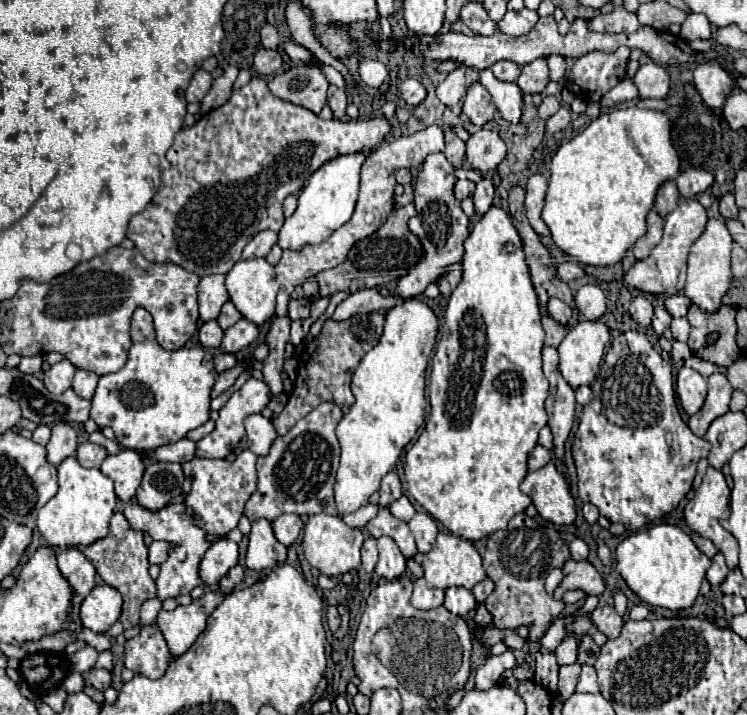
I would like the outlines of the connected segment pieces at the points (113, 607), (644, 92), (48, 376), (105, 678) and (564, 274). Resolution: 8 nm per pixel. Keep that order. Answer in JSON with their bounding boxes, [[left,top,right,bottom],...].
[[81,584,121,634],[635,62,671,98],[43,360,77,394],[89,668,111,692],[557,262,583,282]]

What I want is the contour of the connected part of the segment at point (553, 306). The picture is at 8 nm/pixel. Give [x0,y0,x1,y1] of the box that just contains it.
[547,298,573,324]

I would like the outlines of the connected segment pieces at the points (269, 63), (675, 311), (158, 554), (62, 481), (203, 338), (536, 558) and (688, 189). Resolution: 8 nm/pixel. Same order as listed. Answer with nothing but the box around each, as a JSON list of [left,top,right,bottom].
[[253,48,281,76],[665,294,691,318],[149,540,175,564],[37,458,117,548],[199,320,223,348],[483,512,569,694],[675,168,713,198]]

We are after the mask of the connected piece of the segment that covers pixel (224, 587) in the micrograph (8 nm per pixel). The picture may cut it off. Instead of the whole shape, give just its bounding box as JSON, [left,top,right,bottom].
[157,564,243,658]

